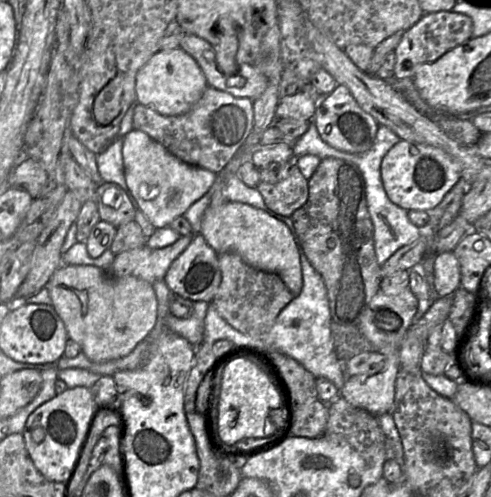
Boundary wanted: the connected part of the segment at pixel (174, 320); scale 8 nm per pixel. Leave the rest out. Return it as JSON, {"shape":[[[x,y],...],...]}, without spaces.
{"shape":[[[195,301],[193,302],[192,313],[188,317],[178,318],[169,313],[163,319],[163,325],[197,347],[203,340],[204,322],[208,307],[208,302]]]}

